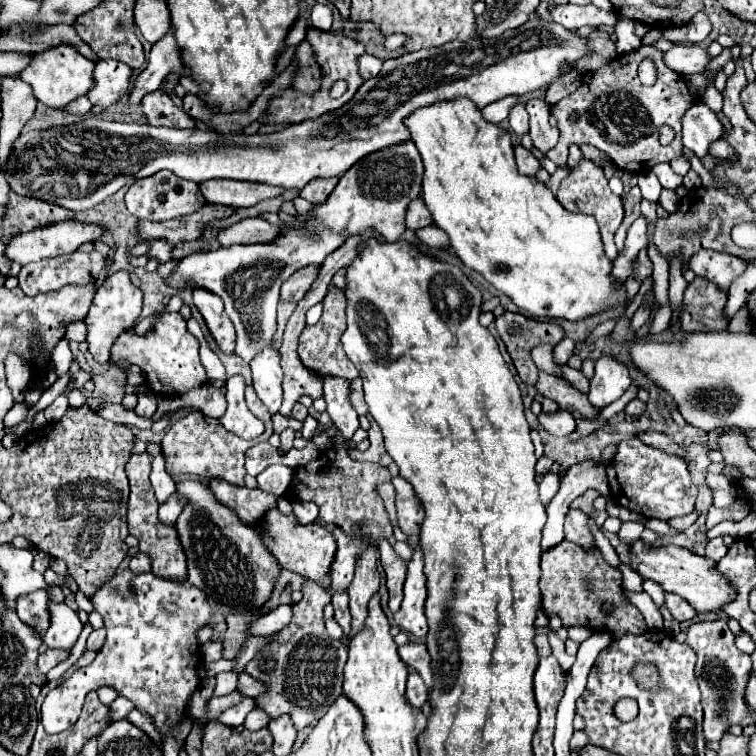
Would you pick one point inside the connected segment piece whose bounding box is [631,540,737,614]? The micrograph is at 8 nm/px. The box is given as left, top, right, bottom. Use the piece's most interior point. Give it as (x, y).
(696, 579)

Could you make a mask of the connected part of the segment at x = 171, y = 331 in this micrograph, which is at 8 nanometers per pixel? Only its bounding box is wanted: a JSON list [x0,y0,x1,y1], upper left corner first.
[111,312,205,394]

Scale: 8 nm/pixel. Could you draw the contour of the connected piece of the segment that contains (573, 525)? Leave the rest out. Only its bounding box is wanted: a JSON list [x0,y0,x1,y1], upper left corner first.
[565,510,595,550]

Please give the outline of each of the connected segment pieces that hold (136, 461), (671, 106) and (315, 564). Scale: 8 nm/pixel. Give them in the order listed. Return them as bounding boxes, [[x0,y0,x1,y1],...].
[[125,452,187,582],[547,46,697,174],[259,508,337,588]]

